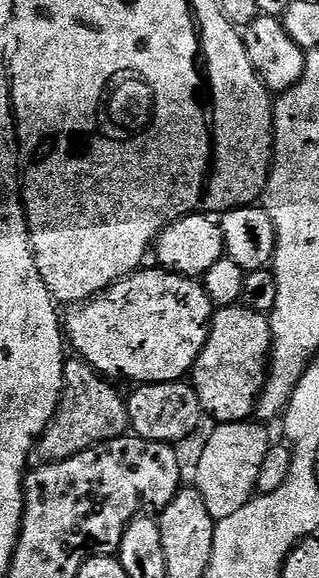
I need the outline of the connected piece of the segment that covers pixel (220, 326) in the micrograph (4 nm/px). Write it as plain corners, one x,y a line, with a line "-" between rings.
234,305
232,307
218,307
214,310
213,321
209,325
209,336
203,345
203,349
199,353
199,357
195,361
191,372
191,385
197,390
197,396
201,402
202,412
210,415
211,418
217,420
218,423
244,423
257,410
257,399
261,395
261,391
265,387
265,377
269,373
269,357
273,350
273,334
269,328
268,314
260,311
253,311
250,307
244,305

